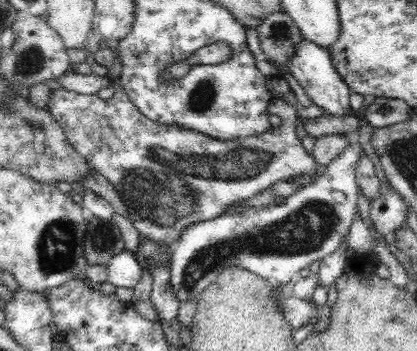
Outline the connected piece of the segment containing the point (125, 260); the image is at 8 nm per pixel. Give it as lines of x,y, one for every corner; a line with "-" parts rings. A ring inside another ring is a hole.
131,251
114,254
106,264
108,281
115,288
135,288
141,280
141,267
135,262

